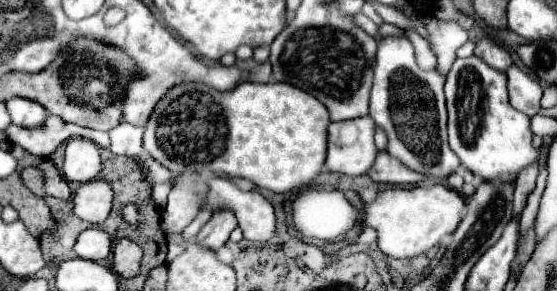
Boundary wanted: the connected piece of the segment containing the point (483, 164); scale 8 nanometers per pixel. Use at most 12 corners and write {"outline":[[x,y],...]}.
{"outline":[[456,59],[444,85],[464,169],[514,183],[538,161],[506,73]]}

